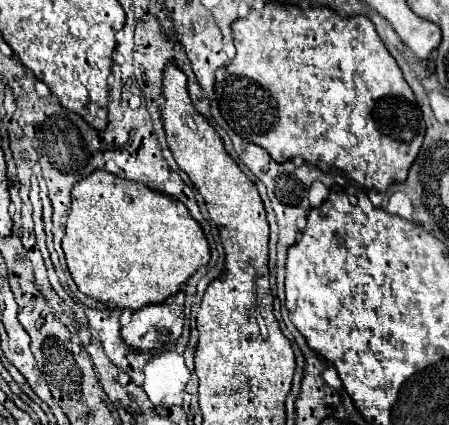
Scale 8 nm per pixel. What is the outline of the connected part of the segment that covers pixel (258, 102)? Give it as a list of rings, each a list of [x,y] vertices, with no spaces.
[[[266,2],[266,6],[262,10],[250,10],[250,14],[246,18],[234,20],[232,34],[234,34],[236,56],[228,66],[224,66],[216,72],[214,92],[218,96],[222,118],[228,122],[228,126],[238,136],[242,136],[244,140],[250,140],[252,144],[262,146],[276,162],[286,162],[286,160],[301,156],[308,164],[314,164],[314,166],[320,164],[318,168],[326,173],[341,175],[341,170],[344,170],[349,179],[362,184],[368,190],[374,188],[378,192],[384,192],[392,182],[404,182],[406,180],[408,168],[412,166],[412,162],[414,162],[414,158],[422,146],[426,124],[422,120],[422,112],[416,104],[416,98],[414,98],[410,86],[402,78],[402,72],[400,72],[396,60],[390,56],[390,52],[386,50],[386,46],[382,44],[376,28],[374,28],[374,24],[366,16],[342,18],[340,14],[336,14],[334,10],[330,10],[326,6],[316,6],[316,8],[304,10],[304,8],[294,6],[294,4]]]

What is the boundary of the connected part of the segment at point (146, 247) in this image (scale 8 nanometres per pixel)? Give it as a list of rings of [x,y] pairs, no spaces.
[[[94,170],[90,176],[74,184],[62,250],[72,280],[80,292],[94,300],[130,310],[164,302],[168,296],[178,292],[194,272],[210,262],[210,246],[202,226],[190,216],[182,202],[148,188],[142,182],[124,180],[106,170]]]

